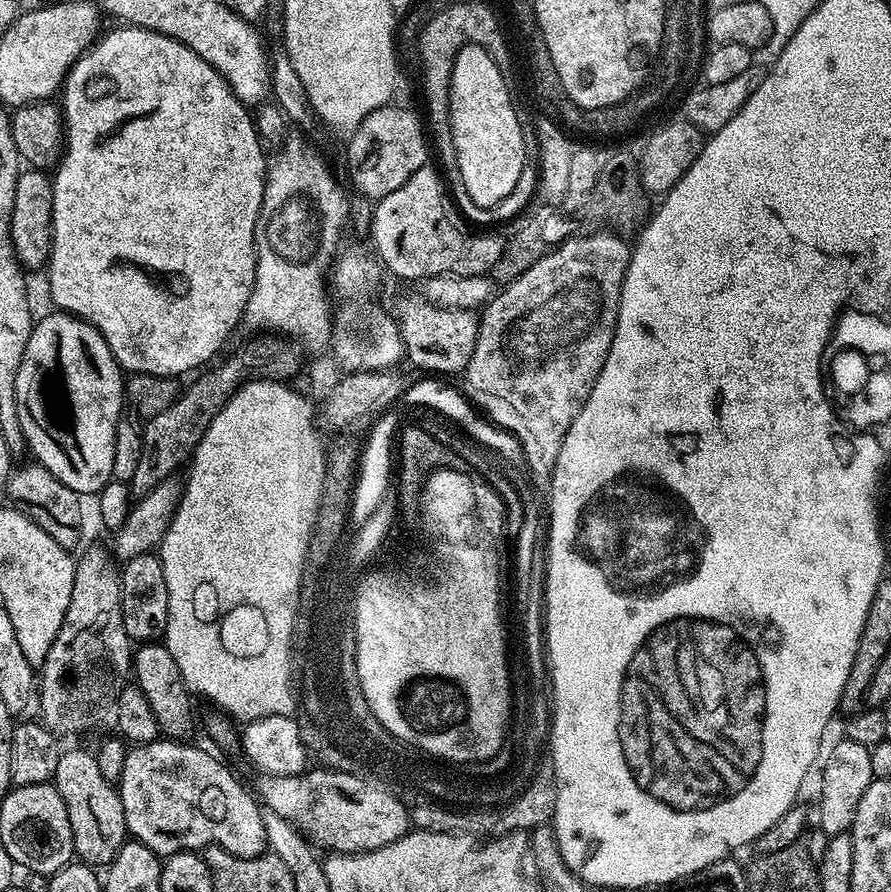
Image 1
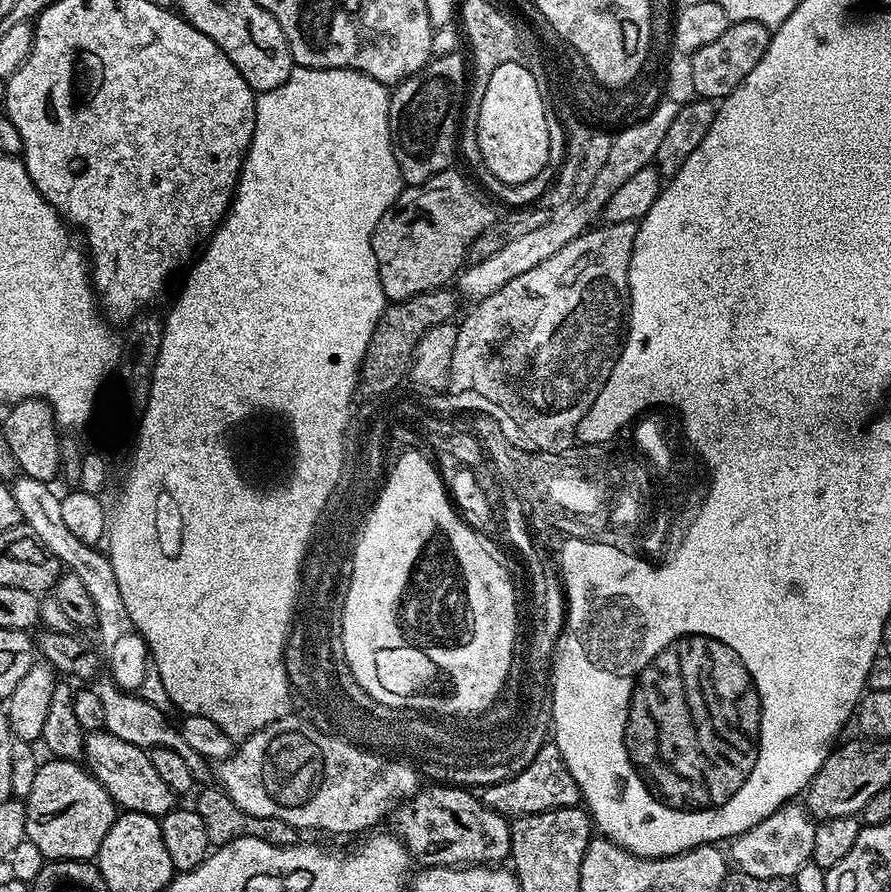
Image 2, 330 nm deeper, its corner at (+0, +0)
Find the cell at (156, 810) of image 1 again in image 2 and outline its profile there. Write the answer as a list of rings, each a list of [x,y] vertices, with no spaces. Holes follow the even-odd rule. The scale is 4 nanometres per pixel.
[[[105,730],[87,733],[84,737],[83,763],[92,777],[110,794],[117,809],[124,812],[145,812],[147,816],[162,818],[177,807],[176,793],[162,782],[162,777],[154,771],[151,755],[145,749],[129,742],[120,741]]]

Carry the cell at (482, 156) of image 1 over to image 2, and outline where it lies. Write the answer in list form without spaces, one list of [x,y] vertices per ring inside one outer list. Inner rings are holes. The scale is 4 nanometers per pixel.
[[[506,62],[490,74],[490,86],[486,86],[486,94],[482,94],[482,106],[476,115],[476,137],[482,165],[504,184],[529,182],[548,166],[550,139],[546,109],[537,82],[525,67]]]

